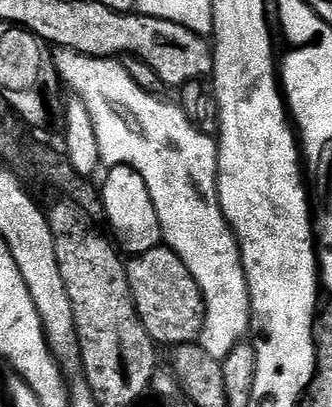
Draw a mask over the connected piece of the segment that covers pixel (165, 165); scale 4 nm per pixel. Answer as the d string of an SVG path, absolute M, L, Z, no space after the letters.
M55 50L52 66L61 82L71 87L73 94L82 100L92 117L96 129L96 141L100 141L100 157L107 168L130 166L143 177L148 193L156 207L162 230L161 242L175 251L188 265L188 273L196 277L206 302L206 320L200 336L204 353L222 360L232 353L237 343L247 338L250 329L250 294L246 274L242 268L242 251L238 248L238 236L224 217L218 204L218 144L211 136L197 131L186 120L177 102L165 103L165 98L148 93L128 77L121 62L114 59L93 59L77 55L75 51Z

